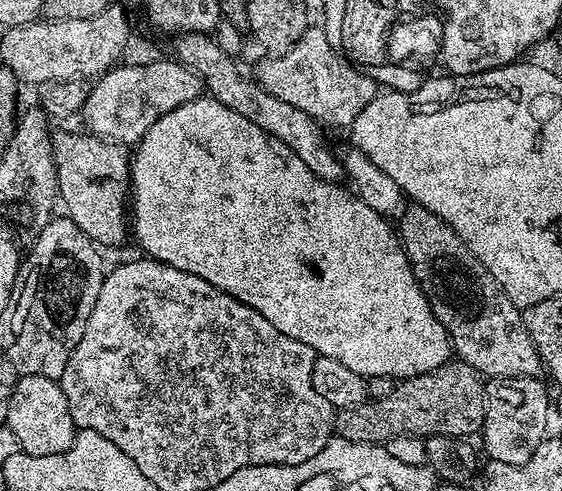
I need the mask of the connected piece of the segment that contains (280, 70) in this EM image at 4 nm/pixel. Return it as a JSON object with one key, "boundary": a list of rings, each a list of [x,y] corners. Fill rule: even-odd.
{"boundary":[[[309,25],[298,44],[285,54],[261,57],[254,77],[262,88],[266,88],[266,92],[270,92],[270,96],[278,96],[278,100],[286,100],[286,104],[302,108],[302,112],[325,127],[336,125],[348,128],[358,112],[362,112],[362,108],[376,98],[378,87],[368,73],[341,58],[330,44],[327,29],[317,26]]]}

